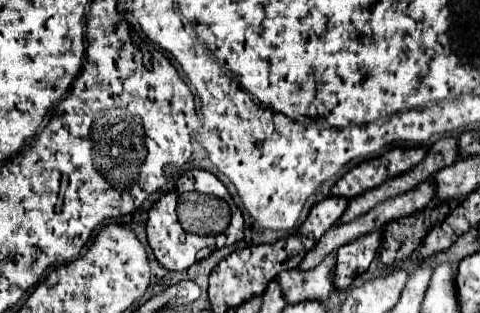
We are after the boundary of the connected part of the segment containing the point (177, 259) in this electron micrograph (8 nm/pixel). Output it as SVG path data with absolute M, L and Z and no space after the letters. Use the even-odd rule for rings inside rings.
M168 193L164 195L158 203L154 203L154 207L148 213L148 223L146 223L146 235L148 235L148 243L158 259L158 263L168 269L168 271L184 271L188 269L194 261L196 261L196 253L210 247L210 249L220 249L226 245L234 245L244 237L244 219L242 219L242 211L232 205L232 220L230 226L216 237L196 237L196 233L184 233L184 229L180 229L180 223L176 221L176 193Z

